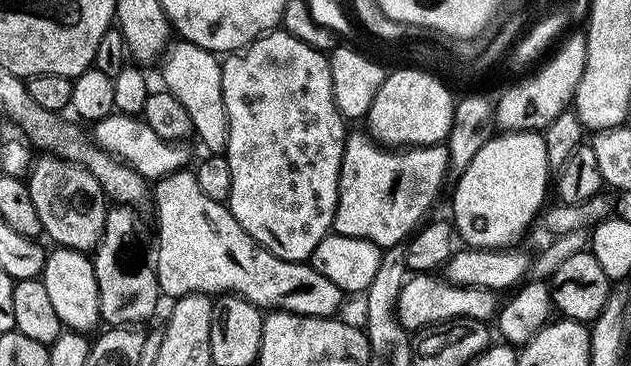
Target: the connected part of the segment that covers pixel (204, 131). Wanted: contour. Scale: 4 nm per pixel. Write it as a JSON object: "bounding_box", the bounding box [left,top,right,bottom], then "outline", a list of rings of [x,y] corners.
{"bounding_box":[160,40,229,154],"outline":[[[177,40],[166,49],[160,59],[161,83],[179,104],[183,104],[187,116],[191,116],[191,124],[196,141],[201,141],[208,153],[220,154],[229,139],[227,124],[227,108],[223,108],[223,72],[222,59],[207,48],[197,47],[191,42]]]}

